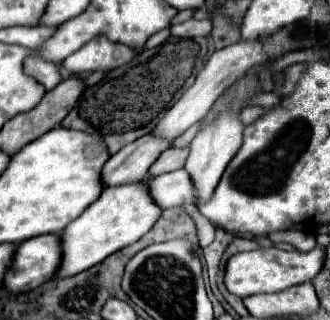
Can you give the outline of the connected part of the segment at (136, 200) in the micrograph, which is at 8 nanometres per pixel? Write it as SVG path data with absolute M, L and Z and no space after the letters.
M150 177L130 185L106 187L100 199L94 201L78 219L74 219L64 229L64 265L60 267L56 277L70 277L72 273L88 269L104 261L108 255L136 243L152 229L152 225L160 219L162 209L148 193L148 179Z

